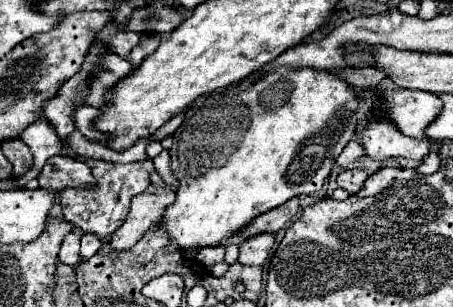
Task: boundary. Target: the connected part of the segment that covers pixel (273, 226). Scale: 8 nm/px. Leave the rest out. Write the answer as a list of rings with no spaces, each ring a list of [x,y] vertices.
[[[290,198],[282,206],[276,206],[276,208],[268,210],[266,214],[256,216],[250,224],[246,224],[242,230],[238,230],[238,238],[240,240],[248,240],[252,236],[266,234],[266,232],[276,234],[280,228],[286,226],[286,222],[290,222],[290,218],[296,212],[298,212],[298,198]]]

